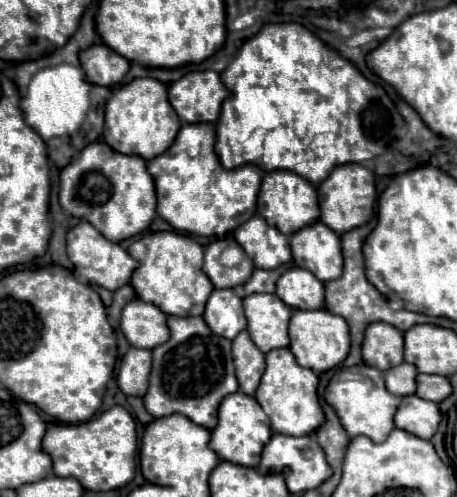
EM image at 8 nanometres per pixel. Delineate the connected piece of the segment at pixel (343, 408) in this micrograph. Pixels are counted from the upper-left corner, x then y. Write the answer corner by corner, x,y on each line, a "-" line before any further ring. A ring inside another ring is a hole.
369,365
339,369
333,375
329,387
325,389
325,399
329,405
335,407
337,415
341,417
341,423
345,425
345,429
351,437
365,435
365,437
381,443
395,429
393,415
401,403
401,397
397,397
385,389
383,373
379,369
373,369

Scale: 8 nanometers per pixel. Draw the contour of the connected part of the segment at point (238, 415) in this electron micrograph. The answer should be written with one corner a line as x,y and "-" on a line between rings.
231,393
225,397
219,409
219,423
211,431
211,449
225,461
245,465
245,467
257,467
261,461
261,451
271,439
271,427
269,427
269,417
261,409
255,397
245,395
245,393

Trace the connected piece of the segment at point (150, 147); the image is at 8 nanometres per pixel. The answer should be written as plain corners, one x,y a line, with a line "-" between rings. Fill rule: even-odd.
143,77
143,79
133,79
131,83
119,87
107,101
103,139
119,153
125,155
131,153
143,159
153,159
165,153
165,149
169,149
169,145
177,137
179,127
181,121
167,99
167,85
157,79

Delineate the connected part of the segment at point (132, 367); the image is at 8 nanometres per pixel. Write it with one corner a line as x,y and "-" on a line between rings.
131,347
125,357
121,359
119,367
119,387
125,395
143,397
149,387
149,373
151,373
151,351

